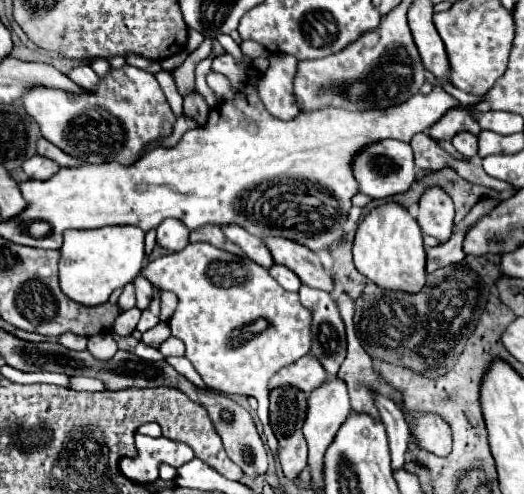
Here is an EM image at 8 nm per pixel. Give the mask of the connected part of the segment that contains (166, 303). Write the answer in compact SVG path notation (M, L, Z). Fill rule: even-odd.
M163 292L161 294L161 322L169 322L171 314L175 312L177 306L177 298L171 292Z

